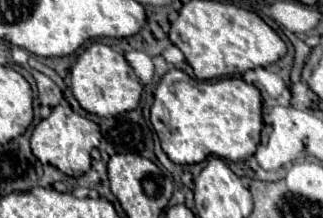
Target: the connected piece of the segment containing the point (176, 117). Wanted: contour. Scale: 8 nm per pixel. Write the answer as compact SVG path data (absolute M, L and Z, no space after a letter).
M170 69L156 87L150 121L164 153L174 163L202 163L208 155L236 163L254 155L260 143L262 97L254 85L242 79L194 81L184 71Z

